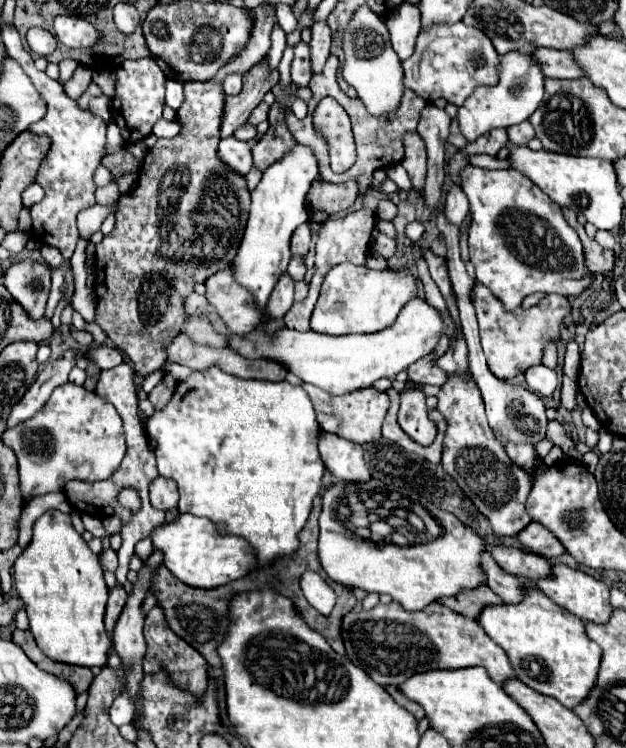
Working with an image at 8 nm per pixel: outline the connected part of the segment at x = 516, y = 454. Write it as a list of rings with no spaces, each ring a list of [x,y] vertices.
[[[504,444],[506,454],[510,456],[512,462],[516,462],[518,466],[522,466],[524,470],[534,470],[536,464],[536,454],[534,454],[534,446],[532,444]]]

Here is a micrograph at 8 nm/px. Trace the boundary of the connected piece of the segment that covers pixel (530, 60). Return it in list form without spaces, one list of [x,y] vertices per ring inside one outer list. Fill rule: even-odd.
[[[510,50],[500,56],[500,70],[498,70],[498,84],[496,86],[478,86],[474,94],[466,98],[466,102],[458,108],[460,130],[468,142],[474,142],[482,134],[494,128],[508,128],[512,124],[524,122],[530,114],[538,108],[544,96],[544,74],[540,64],[536,62],[532,52],[524,50]]]

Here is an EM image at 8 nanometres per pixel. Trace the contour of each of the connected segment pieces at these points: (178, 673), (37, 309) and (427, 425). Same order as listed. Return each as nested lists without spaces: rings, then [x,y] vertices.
[[[158,604],[146,614],[144,638],[146,638],[146,644],[148,644],[148,650],[146,650],[146,658],[142,662],[142,668],[144,668],[146,674],[164,668],[164,670],[168,670],[172,682],[176,686],[180,686],[182,690],[188,690],[188,692],[198,694],[198,696],[204,694],[206,684],[208,684],[208,662],[202,658],[202,654],[198,654],[192,646],[188,646],[182,638],[178,638],[170,630],[170,626],[168,626],[164,614],[162,614],[162,606],[158,606]]]
[[[26,258],[14,262],[2,278],[2,284],[8,288],[12,298],[22,304],[32,320],[44,316],[44,306],[50,294],[50,274],[52,270],[46,264]]]
[[[420,388],[406,390],[400,394],[400,412],[398,412],[398,424],[400,428],[420,446],[428,446],[436,438],[436,424],[428,416],[426,396]]]

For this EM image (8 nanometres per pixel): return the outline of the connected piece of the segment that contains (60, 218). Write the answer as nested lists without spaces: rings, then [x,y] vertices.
[[[4,26],[2,28],[2,40],[6,46],[6,52],[10,58],[14,58],[22,70],[30,76],[32,84],[40,92],[40,96],[48,104],[46,116],[30,126],[30,132],[34,134],[46,134],[52,138],[52,148],[44,162],[38,168],[36,174],[36,184],[40,184],[46,192],[44,200],[34,204],[30,208],[32,214],[32,236],[42,244],[42,246],[54,246],[60,250],[64,258],[72,258],[72,252],[76,248],[78,240],[78,230],[76,230],[76,216],[80,210],[86,210],[96,204],[94,198],[94,172],[100,164],[100,160],[106,156],[106,122],[86,110],[82,110],[76,100],[68,98],[62,84],[48,78],[46,72],[40,72],[34,66],[32,56],[24,50],[20,36],[14,26]]]

